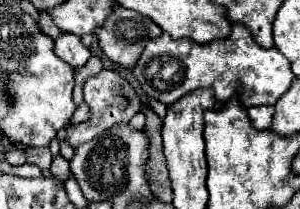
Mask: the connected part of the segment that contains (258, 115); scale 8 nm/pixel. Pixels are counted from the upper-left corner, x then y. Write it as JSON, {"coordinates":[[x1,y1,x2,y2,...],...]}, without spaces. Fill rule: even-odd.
{"coordinates":[[255,106,255,108,249,108,247,114,249,114,255,130,267,130,271,126,273,106]]}

